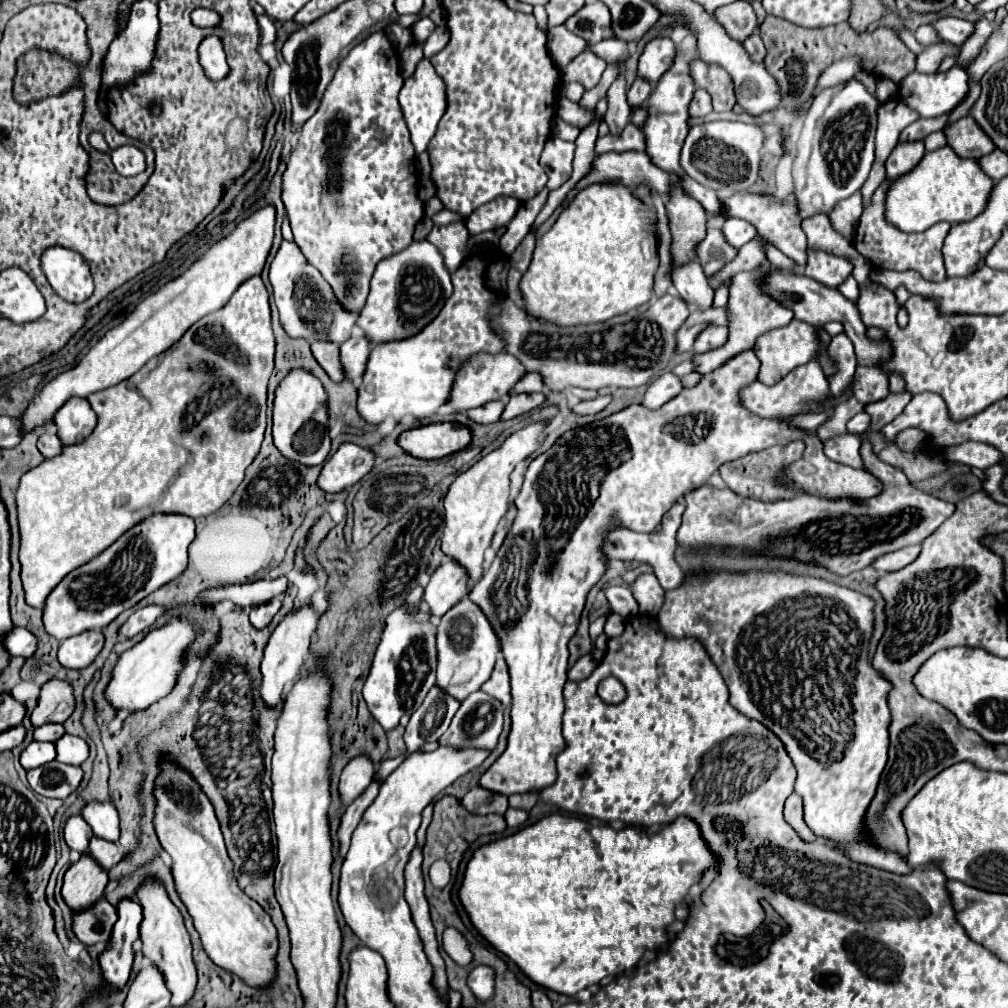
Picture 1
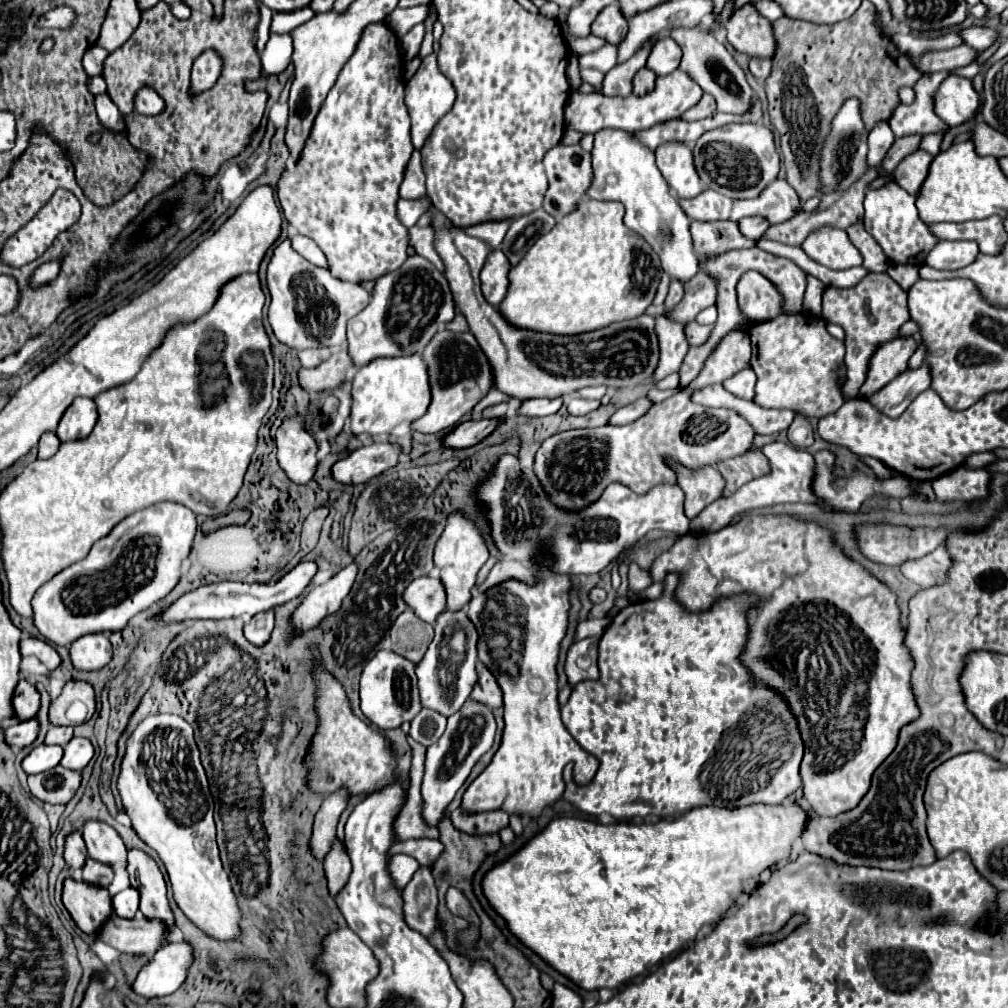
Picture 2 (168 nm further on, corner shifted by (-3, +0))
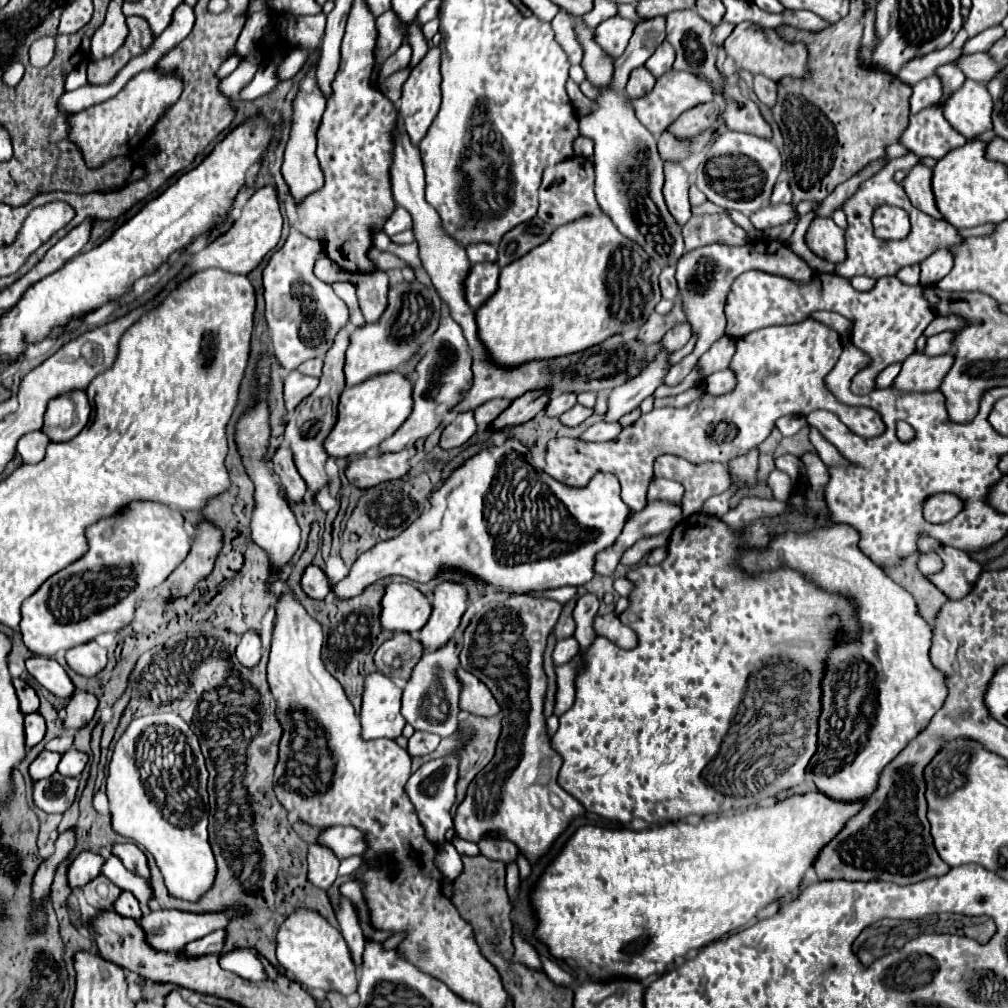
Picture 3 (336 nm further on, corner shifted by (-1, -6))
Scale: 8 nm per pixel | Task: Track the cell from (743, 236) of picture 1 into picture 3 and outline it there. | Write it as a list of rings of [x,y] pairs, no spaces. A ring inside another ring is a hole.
[[[780,204],[780,206],[764,206],[756,210],[756,214],[750,216],[750,222],[756,230],[768,230],[772,226],[784,224],[790,218],[794,218],[794,210],[790,204]]]

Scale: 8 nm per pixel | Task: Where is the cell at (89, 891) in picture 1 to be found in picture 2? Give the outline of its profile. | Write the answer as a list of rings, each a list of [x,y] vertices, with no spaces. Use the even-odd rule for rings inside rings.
[[[72,878],[64,882],[62,900],[76,926],[90,936],[94,936],[112,914],[112,898],[106,888],[90,888],[90,884]]]

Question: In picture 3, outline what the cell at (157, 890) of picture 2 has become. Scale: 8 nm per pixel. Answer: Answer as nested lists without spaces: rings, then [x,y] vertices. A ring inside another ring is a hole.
[[[126,842],[126,844],[114,844],[112,852],[122,860],[122,864],[128,870],[132,870],[134,874],[140,874],[142,878],[150,880],[150,870],[148,870],[146,856],[144,856],[144,852],[136,844],[130,844],[130,842]]]

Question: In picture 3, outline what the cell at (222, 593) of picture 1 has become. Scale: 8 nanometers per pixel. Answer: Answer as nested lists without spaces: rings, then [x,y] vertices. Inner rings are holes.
[[[310,564],[304,570],[300,586],[306,592],[306,596],[314,598],[314,600],[322,600],[324,596],[330,594],[330,582],[328,582],[326,574],[318,566],[314,566],[314,564]]]

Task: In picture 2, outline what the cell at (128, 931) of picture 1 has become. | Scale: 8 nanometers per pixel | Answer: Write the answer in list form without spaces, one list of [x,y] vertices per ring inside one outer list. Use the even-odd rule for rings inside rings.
[[[126,888],[122,892],[118,892],[114,898],[112,898],[112,906],[114,906],[114,912],[122,918],[134,918],[136,912],[138,912],[138,890],[136,888]]]

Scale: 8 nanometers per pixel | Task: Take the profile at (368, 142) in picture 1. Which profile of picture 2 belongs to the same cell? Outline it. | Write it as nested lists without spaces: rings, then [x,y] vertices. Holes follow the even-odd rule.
[[[374,22],[374,24],[368,24],[362,30],[362,36],[356,44],[354,54],[350,56],[346,66],[340,70],[336,84],[328,92],[328,96],[326,96],[326,100],[324,100],[324,104],[322,104],[322,108],[316,116],[316,122],[312,126],[312,134],[306,142],[306,148],[304,148],[300,160],[296,162],[294,170],[292,172],[286,170],[280,178],[280,182],[278,182],[278,200],[280,200],[280,206],[282,206],[284,216],[288,220],[288,236],[302,234],[302,236],[312,238],[320,246],[320,250],[326,254],[326,258],[330,262],[332,276],[338,278],[338,280],[344,280],[344,282],[360,284],[360,282],[374,280],[378,276],[384,276],[388,272],[398,270],[408,258],[408,254],[406,254],[408,230],[402,228],[402,224],[398,224],[396,202],[398,202],[398,186],[402,182],[402,172],[406,168],[406,160],[410,160],[412,150],[414,150],[414,146],[410,142],[410,116],[408,116],[408,110],[406,110],[406,104],[404,104],[404,80],[402,80],[402,58],[400,58],[400,50],[398,50],[398,38],[384,22]]]

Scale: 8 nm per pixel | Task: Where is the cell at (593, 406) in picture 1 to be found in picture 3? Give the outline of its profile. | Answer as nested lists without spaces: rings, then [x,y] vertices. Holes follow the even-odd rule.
[[[576,404],[572,410],[568,410],[568,412],[564,412],[562,416],[560,416],[560,422],[562,424],[566,424],[566,426],[578,426],[580,422],[584,422],[588,416],[592,416],[592,408],[584,408],[584,406],[580,406],[580,404]]]

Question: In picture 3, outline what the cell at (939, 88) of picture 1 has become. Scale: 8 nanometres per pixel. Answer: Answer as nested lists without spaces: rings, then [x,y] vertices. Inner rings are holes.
[[[966,80],[956,94],[950,94],[944,100],[942,108],[948,124],[968,140],[992,128],[992,98],[984,84]]]

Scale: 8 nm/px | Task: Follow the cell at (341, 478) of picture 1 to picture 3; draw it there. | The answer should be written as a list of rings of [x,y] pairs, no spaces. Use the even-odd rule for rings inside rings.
[[[404,448],[400,452],[386,452],[378,456],[360,456],[352,460],[346,468],[346,478],[356,488],[372,488],[380,482],[402,478],[410,466],[408,458],[414,456],[414,448]]]

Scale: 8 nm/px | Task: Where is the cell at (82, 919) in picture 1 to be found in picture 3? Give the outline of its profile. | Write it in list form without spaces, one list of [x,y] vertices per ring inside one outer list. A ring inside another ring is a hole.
[[[152,910],[140,918],[140,928],[154,950],[180,950],[188,942],[224,928],[230,916],[228,912],[188,914],[178,910]]]

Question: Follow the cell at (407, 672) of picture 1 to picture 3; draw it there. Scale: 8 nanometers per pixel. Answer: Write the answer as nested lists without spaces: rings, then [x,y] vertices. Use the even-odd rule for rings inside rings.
[[[372,672],[364,678],[360,722],[366,740],[396,740],[402,734],[406,722],[400,714],[400,698],[402,690],[386,674]]]

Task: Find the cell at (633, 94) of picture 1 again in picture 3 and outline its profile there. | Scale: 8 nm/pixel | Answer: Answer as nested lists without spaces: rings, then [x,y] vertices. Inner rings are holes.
[[[642,66],[642,68],[636,68],[636,70],[630,74],[626,92],[628,92],[630,98],[640,98],[640,96],[648,94],[648,92],[654,88],[654,82],[656,82],[656,78],[654,78],[644,66]]]

